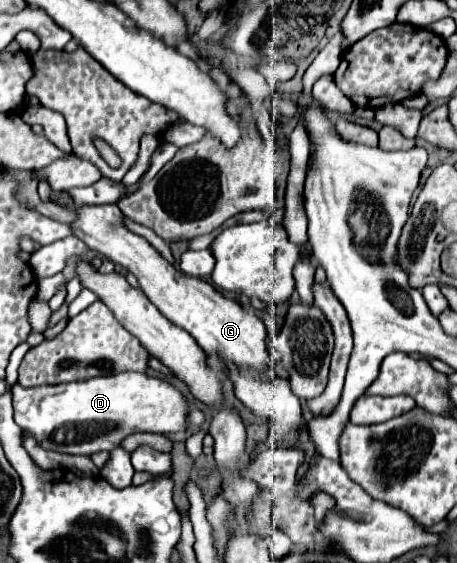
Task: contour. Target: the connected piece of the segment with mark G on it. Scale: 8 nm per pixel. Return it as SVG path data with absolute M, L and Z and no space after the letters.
M57 191L57 201L55 201L59 207L65 207L65 209L73 209L77 213L77 219L71 223L71 231L75 237L79 237L91 251L97 251L101 253L103 257L107 257L109 261L113 263L119 263L123 265L127 271L131 271L137 281L139 281L139 287L143 289L143 293L149 297L149 301L177 327L185 329L195 341L197 345L205 351L205 353L219 353L223 355L227 361L239 365L243 371L263 371L263 367L269 367L271 365L271 353L269 353L269 345L267 345L267 327L263 325L263 321L245 311L239 301L235 299L229 299L225 297L219 289L215 289L211 283L199 279L199 277L189 277L181 271L177 271L173 265L169 265L157 251L155 247L143 239L141 235L129 231L123 223L123 211L117 207L117 205L79 205L75 207L75 203L71 201L71 195L67 191Z

